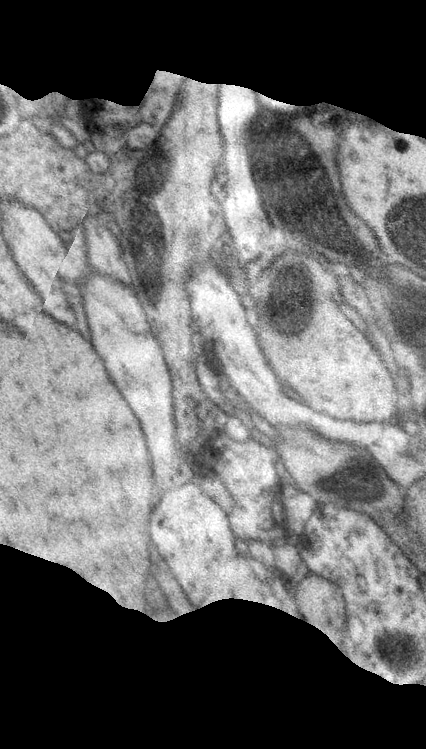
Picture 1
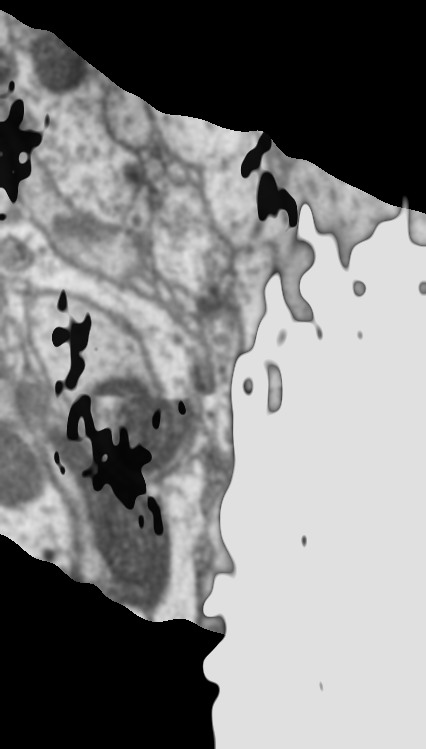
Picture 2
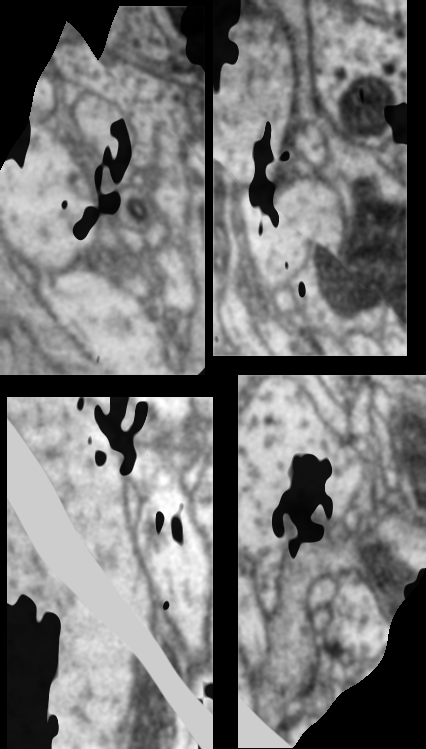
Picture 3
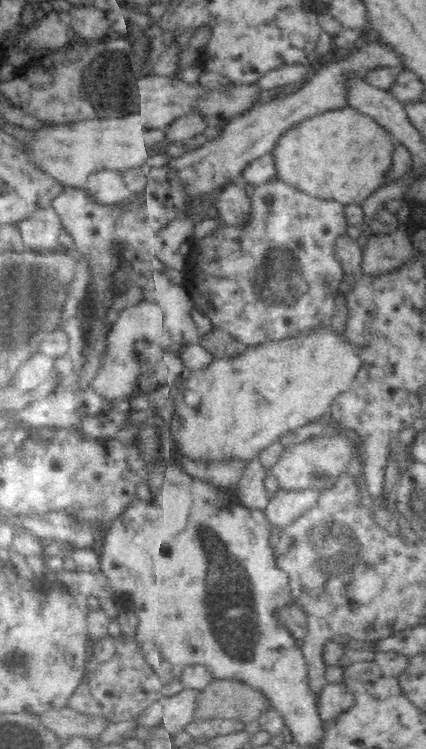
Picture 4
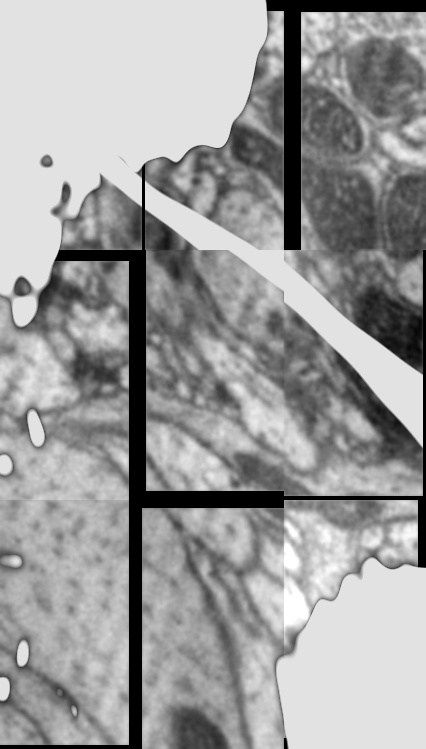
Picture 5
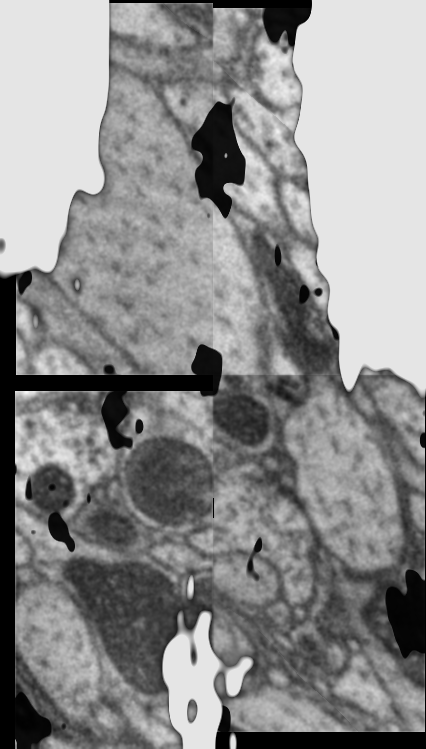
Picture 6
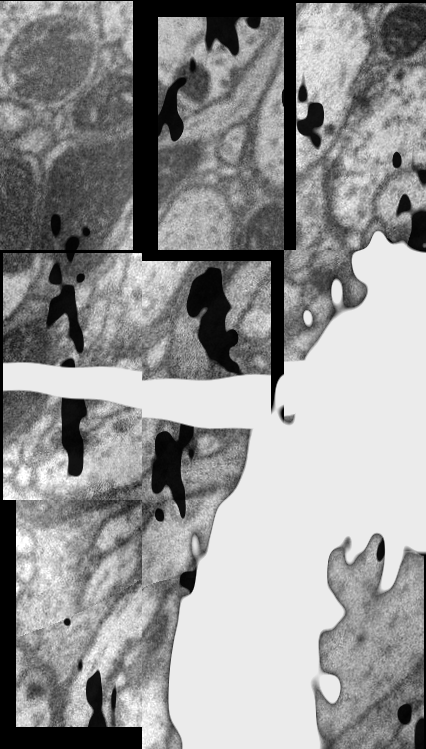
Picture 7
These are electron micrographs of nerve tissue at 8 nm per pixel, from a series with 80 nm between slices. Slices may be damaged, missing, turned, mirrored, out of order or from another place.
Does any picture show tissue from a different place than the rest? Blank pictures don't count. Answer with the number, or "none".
4

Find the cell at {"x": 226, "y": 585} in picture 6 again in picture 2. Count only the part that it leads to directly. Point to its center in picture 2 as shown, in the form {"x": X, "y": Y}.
{"x": 127, "y": 116}

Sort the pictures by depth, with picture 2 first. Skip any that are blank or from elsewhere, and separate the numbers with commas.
2, 1, 5, 7, 6, 3

